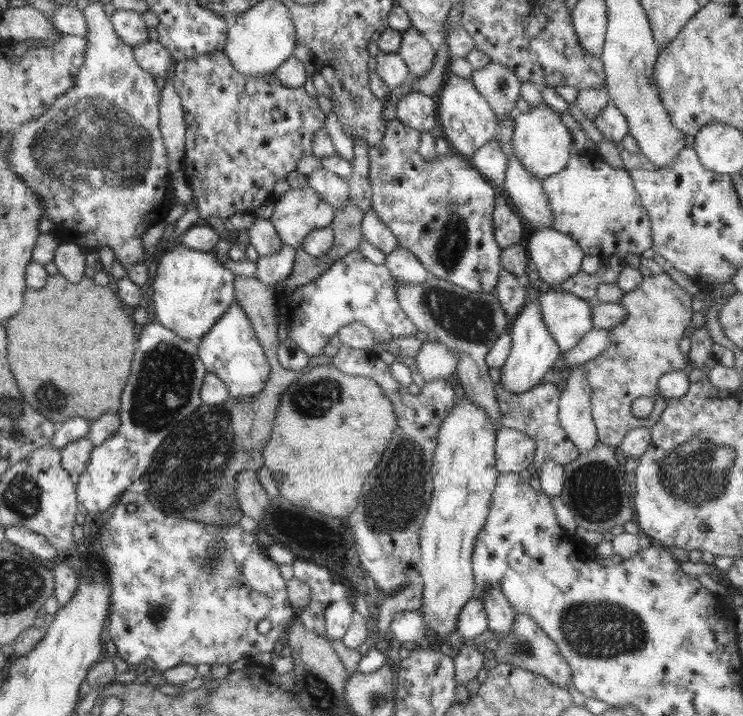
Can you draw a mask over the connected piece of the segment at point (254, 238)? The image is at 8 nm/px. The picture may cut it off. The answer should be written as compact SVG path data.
M256 217L250 223L242 238L254 246L259 256L268 256L280 250L283 242L270 219Z

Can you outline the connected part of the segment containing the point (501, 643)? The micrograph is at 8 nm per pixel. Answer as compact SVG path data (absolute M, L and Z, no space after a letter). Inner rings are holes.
M516 613L516 618L507 635L492 632L490 639L497 640L498 647L494 651L498 663L511 664L512 666L530 670L538 675L544 675L553 685L568 689L572 684L572 671L566 659L560 654L555 642L526 614Z

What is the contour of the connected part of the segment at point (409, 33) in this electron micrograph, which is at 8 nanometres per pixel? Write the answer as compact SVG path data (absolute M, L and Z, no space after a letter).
M411 27L402 33L401 46L398 55L410 70L410 76L421 77L434 64L436 54L430 42L423 34Z

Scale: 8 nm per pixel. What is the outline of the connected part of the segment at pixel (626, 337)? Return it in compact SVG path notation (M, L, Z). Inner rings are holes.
M666 273L643 276L638 288L622 295L619 303L627 312L626 318L609 329L610 346L583 364L591 388L591 415L597 428L597 440L602 444L618 447L629 430L651 429L660 418L667 399L659 394L659 378L668 372L684 370L688 362L678 344L687 335L686 328L692 320L691 299ZM640 396L654 398L653 411L645 418L636 417L630 407Z

